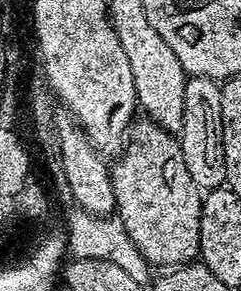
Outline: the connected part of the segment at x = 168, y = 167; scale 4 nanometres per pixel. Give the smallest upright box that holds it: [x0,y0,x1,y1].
[110,119,203,267]

